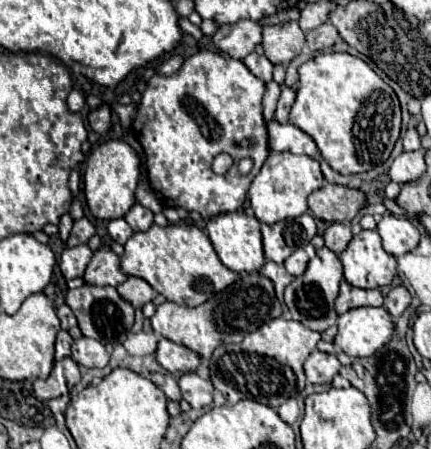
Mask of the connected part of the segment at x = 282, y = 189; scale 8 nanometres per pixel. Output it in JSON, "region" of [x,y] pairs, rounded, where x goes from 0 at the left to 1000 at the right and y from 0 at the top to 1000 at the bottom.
{"region":[[[629,336],[619,359],[610,363],[601,390],[587,399],[587,408],[578,416],[578,448],[592,470],[592,483],[606,497],[633,501],[643,492],[657,492],[671,483],[694,483],[694,479],[712,474],[717,470],[712,439],[745,412],[754,412],[754,394],[745,385],[735,354],[708,350],[708,345],[680,345],[671,336],[666,341]]]}

